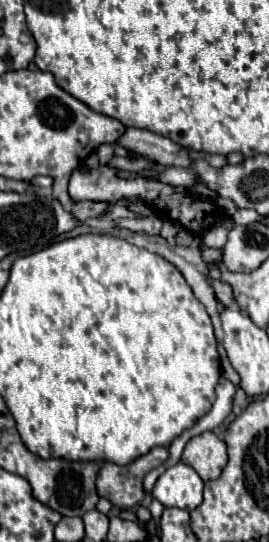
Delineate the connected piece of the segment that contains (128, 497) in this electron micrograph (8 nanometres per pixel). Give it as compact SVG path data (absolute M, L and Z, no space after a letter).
M154 447L144 457L138 457L136 461L122 467L116 463L104 463L96 479L98 495L112 501L112 505L116 507L132 507L140 503L144 499L144 475L150 469L160 467L168 459L168 455L170 453L166 447Z

